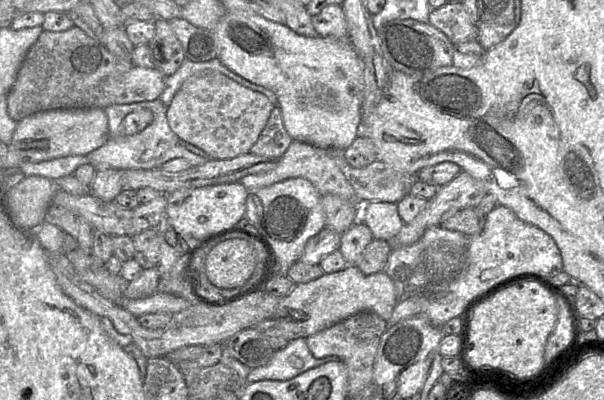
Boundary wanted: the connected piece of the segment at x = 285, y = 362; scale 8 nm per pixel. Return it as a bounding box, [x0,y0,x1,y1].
[246,337,340,381]

